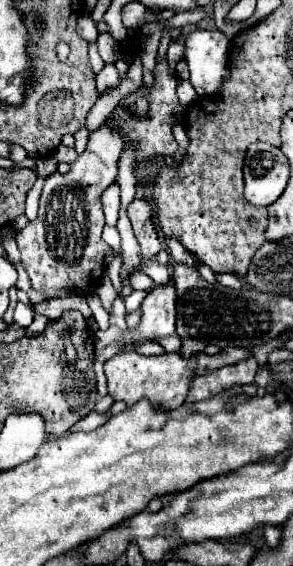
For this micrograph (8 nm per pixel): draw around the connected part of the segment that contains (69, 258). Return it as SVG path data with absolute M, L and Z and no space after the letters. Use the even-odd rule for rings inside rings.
M104 121L96 131L90 133L88 145L84 153L70 163L68 173L52 173L42 189L40 195L40 209L38 217L30 221L22 231L16 233L16 243L22 255L22 265L30 277L30 283L36 291L42 291L50 297L56 295L58 289L66 291L78 291L78 293L94 293L98 285L92 285L102 275L102 261L108 245L102 241L102 227L104 227L104 213L102 213L102 193L108 185L114 183L118 173L118 157L124 149L124 135L118 127L110 125L110 121Z

